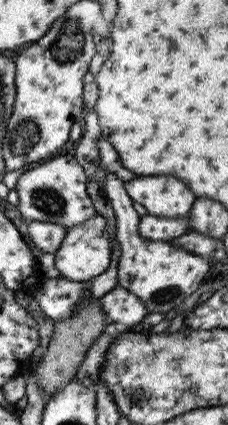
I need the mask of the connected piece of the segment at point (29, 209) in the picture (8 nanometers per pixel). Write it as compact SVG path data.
M58 156L44 163L31 165L16 180L17 210L27 221L59 224L68 230L68 226L75 227L96 214L86 193L86 183L84 169L78 166L74 156Z

